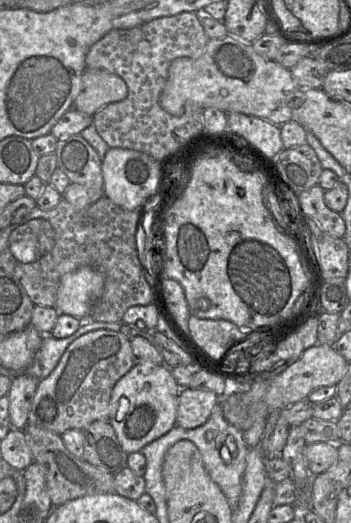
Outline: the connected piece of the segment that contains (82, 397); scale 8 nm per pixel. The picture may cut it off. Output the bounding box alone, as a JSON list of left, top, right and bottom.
[28,329,133,435]

